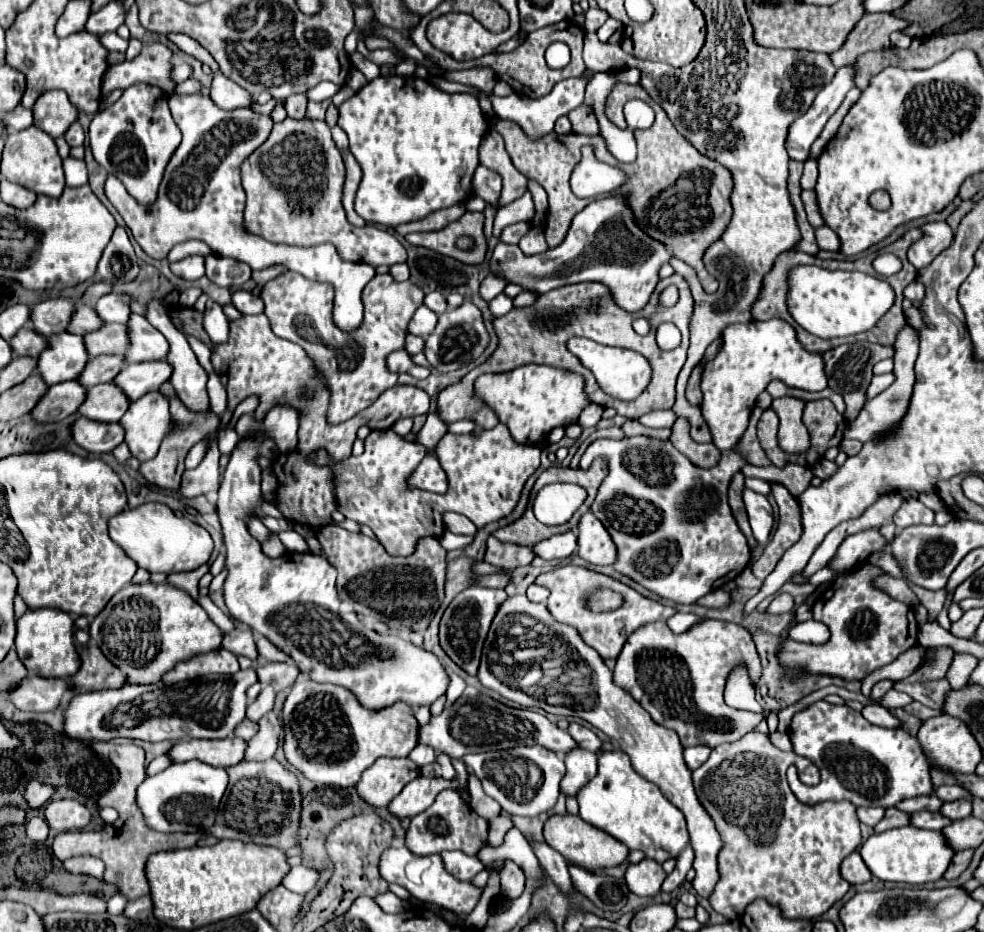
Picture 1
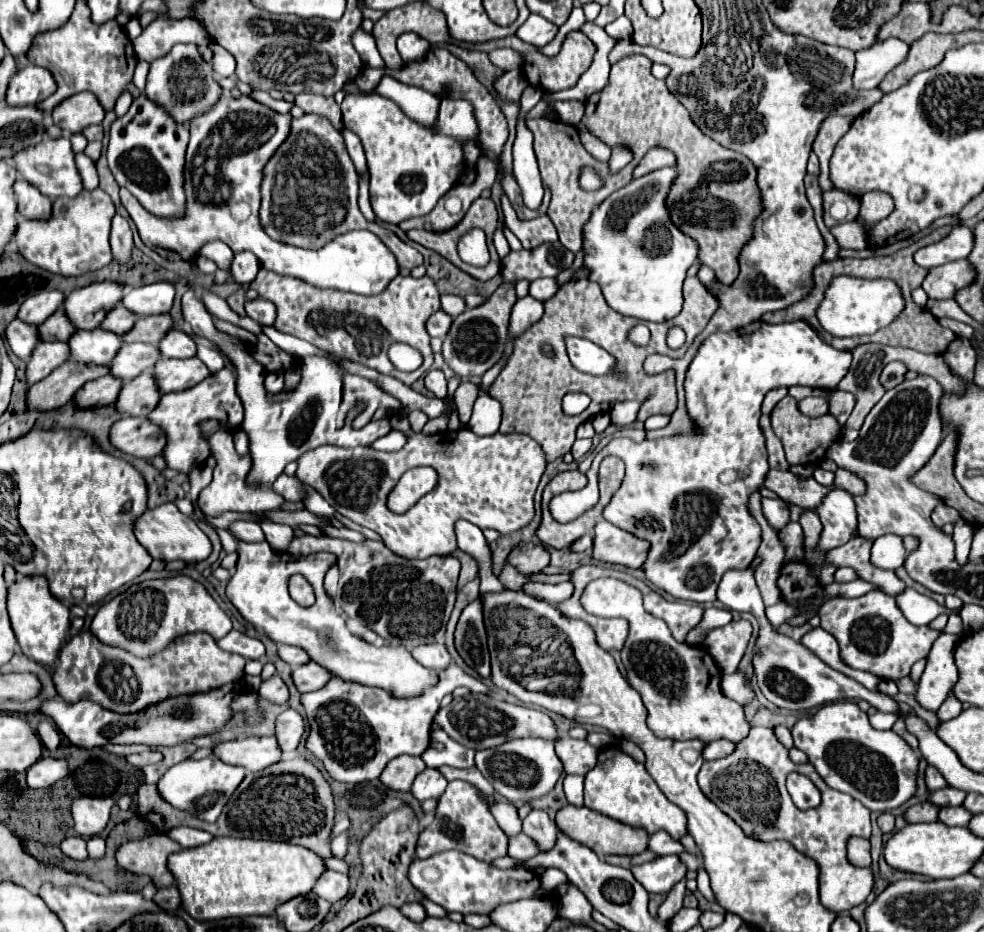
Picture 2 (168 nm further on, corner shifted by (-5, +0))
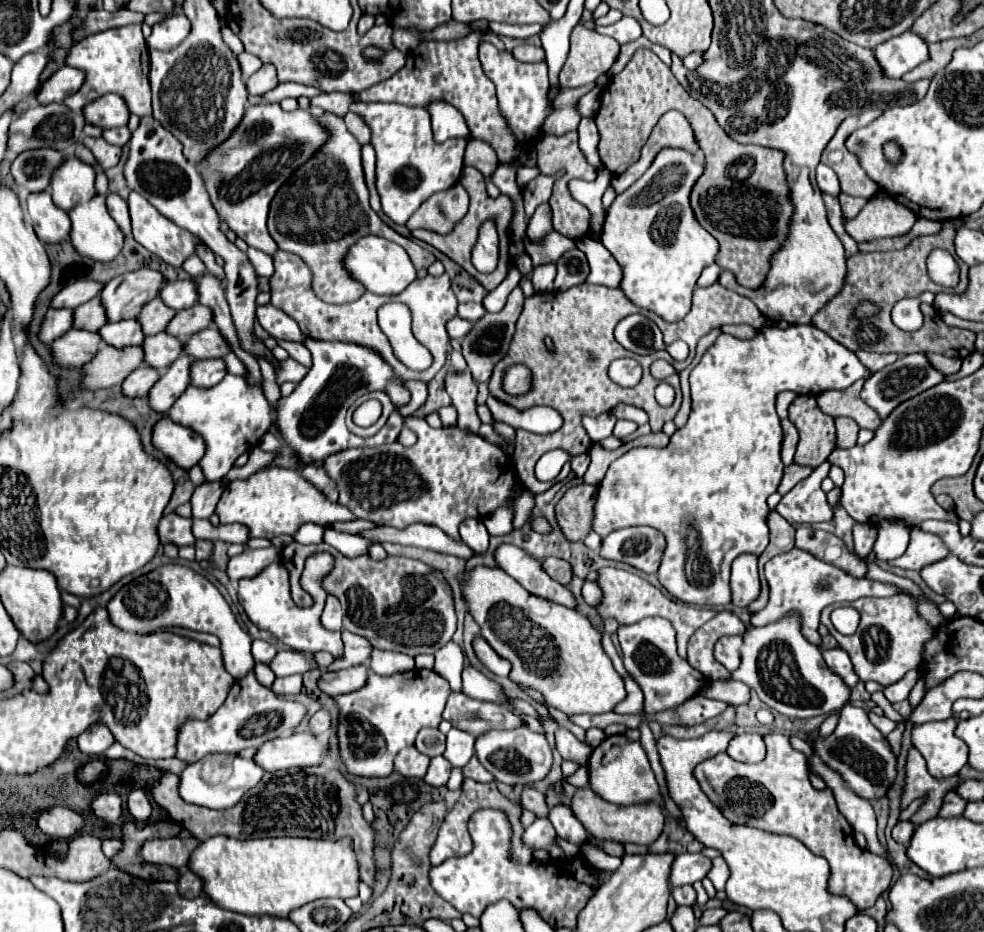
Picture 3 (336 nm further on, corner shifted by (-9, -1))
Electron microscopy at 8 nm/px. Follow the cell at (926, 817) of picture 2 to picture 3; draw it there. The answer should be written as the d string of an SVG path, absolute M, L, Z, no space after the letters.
M950 791L944 797L944 803L938 811L938 817L958 817L958 815L962 815L964 807L966 807L966 801L962 797L958 797L954 791Z

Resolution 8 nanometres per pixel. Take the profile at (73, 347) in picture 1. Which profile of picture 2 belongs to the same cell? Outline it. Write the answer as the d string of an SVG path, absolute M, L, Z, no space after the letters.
M104 328L78 330L70 338L72 362L104 362L110 364L116 352L122 348L122 336Z

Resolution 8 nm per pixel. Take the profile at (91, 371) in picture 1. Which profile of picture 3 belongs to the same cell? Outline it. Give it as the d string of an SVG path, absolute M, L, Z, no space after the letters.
M168 333L146 337L142 347L144 347L144 363L148 367L156 367L158 371L168 369L182 353L182 343Z

